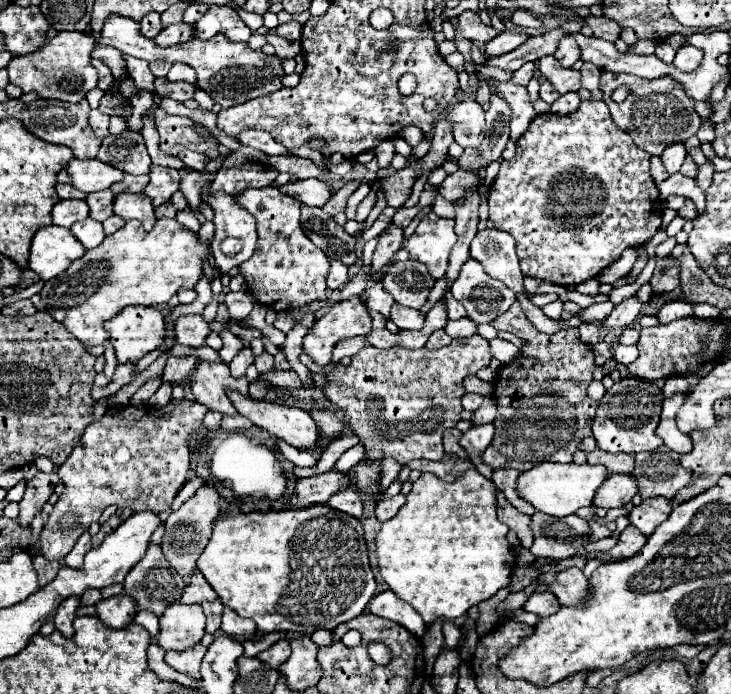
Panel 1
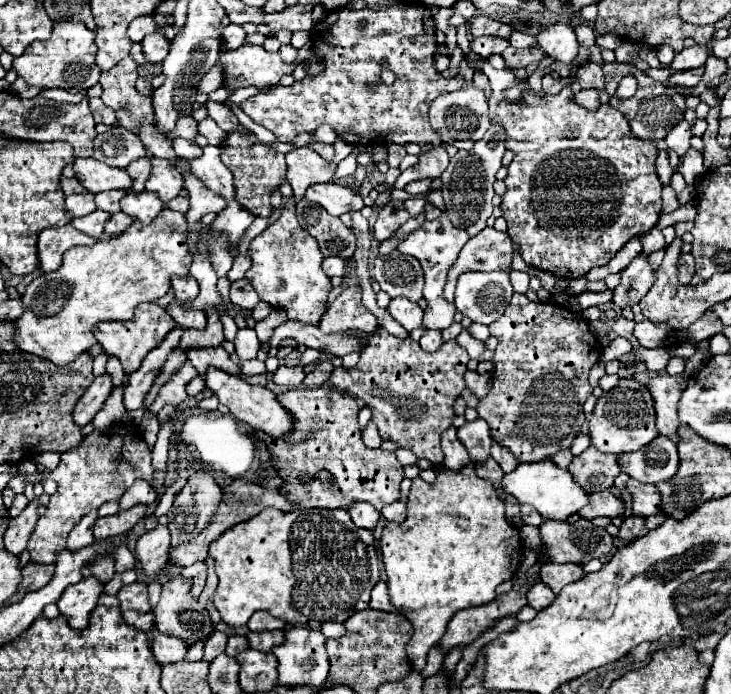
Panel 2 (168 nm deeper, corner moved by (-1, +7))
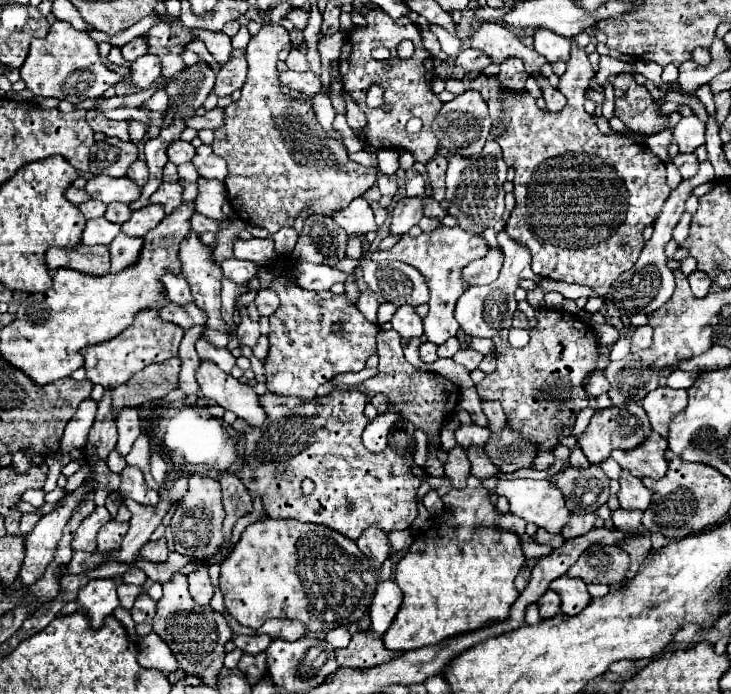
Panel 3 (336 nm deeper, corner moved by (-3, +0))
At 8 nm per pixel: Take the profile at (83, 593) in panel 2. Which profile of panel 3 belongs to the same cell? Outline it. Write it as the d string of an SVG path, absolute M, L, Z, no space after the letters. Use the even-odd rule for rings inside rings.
M111 578L105 580L89 580L81 590L79 590L79 606L87 610L91 618L91 626L99 628L107 616L119 606L117 598L117 582Z

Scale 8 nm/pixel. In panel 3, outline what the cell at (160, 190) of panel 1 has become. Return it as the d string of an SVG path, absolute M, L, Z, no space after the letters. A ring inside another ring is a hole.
M163 182L159 186L159 190L149 198L149 202L161 204L165 208L165 214L171 214L183 202L181 192L183 192L183 188L179 182Z

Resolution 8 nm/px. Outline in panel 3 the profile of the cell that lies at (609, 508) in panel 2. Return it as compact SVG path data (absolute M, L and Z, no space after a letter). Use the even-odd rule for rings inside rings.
M573 514L573 516L567 520L567 524L563 526L561 536L563 536L565 540L575 538L575 536L583 536L583 534L587 534L587 532L595 526L595 520L597 520L597 514L585 514L585 516L575 516L575 514Z

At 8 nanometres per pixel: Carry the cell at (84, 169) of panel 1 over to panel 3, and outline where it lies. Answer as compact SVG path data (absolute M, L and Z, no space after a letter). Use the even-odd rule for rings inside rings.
M93 176L85 190L91 194L91 198L101 200L105 204L111 202L125 202L131 204L141 196L141 188L133 184L133 180L129 180L127 176L123 178L111 178L111 176Z

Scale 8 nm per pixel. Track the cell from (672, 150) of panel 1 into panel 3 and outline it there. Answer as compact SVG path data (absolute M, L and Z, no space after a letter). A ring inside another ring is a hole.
M695 114L681 118L673 128L673 138L677 140L681 152L693 152L701 144L705 144L705 122L701 122Z

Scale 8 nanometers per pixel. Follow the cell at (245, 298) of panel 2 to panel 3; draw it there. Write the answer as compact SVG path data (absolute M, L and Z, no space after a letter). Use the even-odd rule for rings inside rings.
M259 290L255 304L257 304L261 316L271 316L279 308L279 296L273 290Z

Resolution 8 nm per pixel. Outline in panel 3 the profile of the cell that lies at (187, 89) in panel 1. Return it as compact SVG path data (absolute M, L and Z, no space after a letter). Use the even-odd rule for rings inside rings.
M245 56L231 58L227 64L221 66L221 72L217 74L213 92L217 96L231 96L235 90L241 90L247 80L247 60Z

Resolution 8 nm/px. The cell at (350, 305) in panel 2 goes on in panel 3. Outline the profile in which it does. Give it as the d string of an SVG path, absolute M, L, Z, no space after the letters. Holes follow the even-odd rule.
M361 294L357 306L359 306L359 310L363 312L363 316L365 316L371 324L377 324L377 308L379 308L379 300L377 300L373 294Z

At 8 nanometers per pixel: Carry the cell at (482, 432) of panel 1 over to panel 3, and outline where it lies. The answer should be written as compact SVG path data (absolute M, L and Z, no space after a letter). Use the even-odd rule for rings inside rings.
M469 424L469 426L459 426L455 430L455 438L457 438L457 444L467 448L471 444L475 446L483 446L489 438L489 430L487 428L479 428L475 424Z

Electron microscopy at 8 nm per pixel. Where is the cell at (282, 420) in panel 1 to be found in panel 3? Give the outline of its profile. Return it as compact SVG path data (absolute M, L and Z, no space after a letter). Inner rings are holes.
M207 360L199 364L195 378L205 398L213 400L225 410L235 412L237 418L243 418L251 426L261 426L265 422L265 410L257 402L257 394L249 384L241 384L231 374L221 372Z

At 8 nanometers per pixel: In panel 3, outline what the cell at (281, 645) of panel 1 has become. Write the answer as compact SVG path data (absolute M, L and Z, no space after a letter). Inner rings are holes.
M253 634L253 636L233 636L233 642L237 648L241 648L245 654L261 654L267 650L267 646L271 644L271 636L261 636L261 634Z

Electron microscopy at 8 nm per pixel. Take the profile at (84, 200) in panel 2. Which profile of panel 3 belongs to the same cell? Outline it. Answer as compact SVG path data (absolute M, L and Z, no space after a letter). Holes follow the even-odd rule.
M89 200L89 202L83 202L79 206L79 210L83 212L85 218L99 218L105 214L105 208L107 208L107 204L103 204L99 200Z

